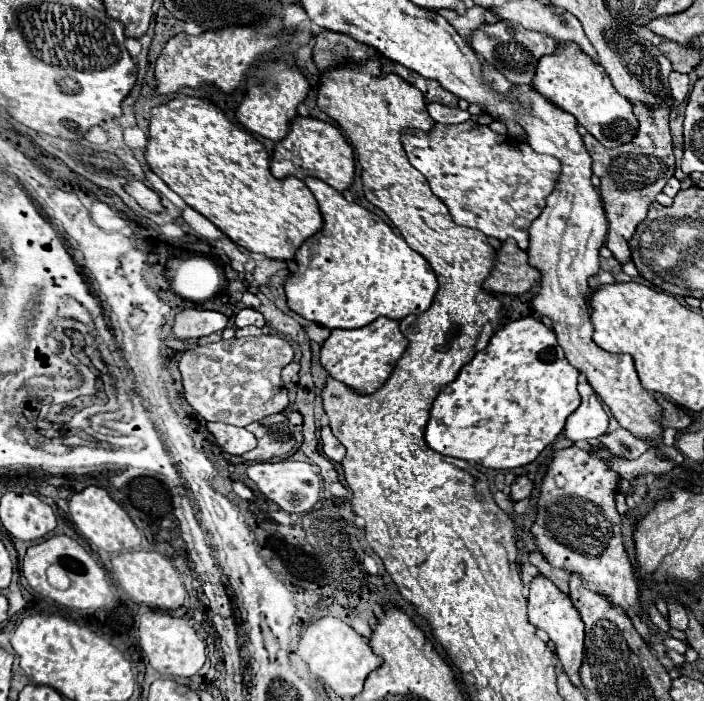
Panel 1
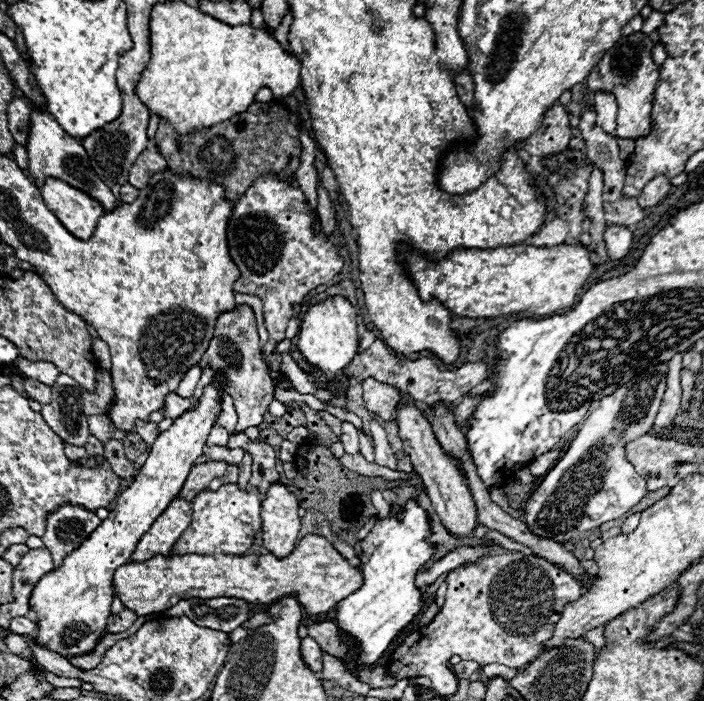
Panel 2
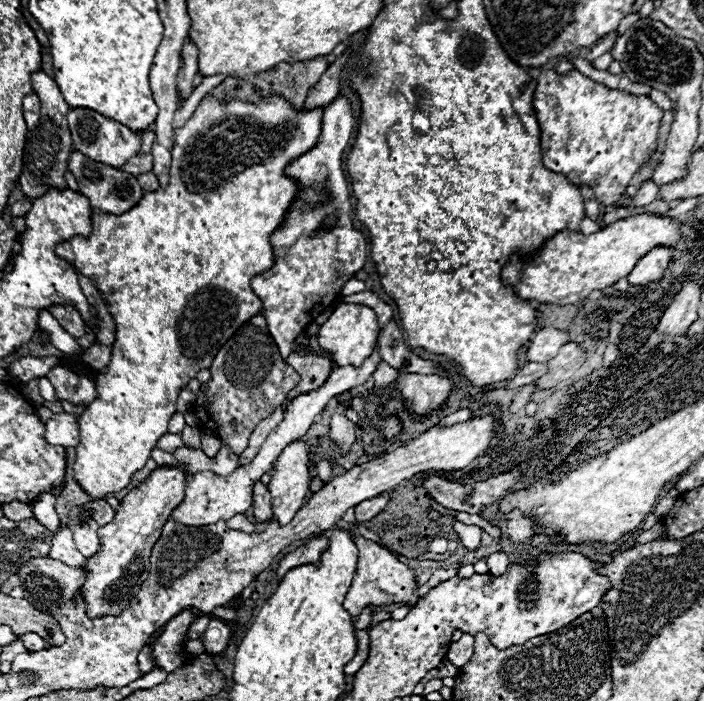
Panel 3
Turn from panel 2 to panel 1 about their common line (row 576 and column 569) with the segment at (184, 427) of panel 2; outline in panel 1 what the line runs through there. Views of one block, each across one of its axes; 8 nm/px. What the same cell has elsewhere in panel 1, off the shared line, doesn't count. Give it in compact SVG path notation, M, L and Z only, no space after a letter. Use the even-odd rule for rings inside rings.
M558 42L552 54L542 56L538 60L532 86L550 102L556 102L556 106L570 112L578 124L582 124L596 140L608 148L626 144L636 136L638 120L632 114L632 104L616 92L604 68L596 64L588 54L584 54L576 44Z

